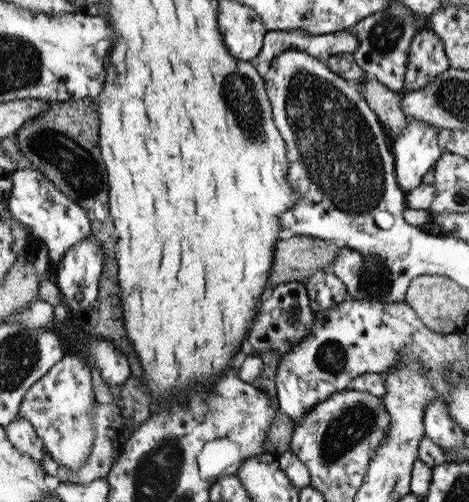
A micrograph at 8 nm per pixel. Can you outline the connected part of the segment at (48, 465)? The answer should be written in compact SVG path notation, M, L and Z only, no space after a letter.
M131 375L122 385L106 383L106 386L113 394L113 401L110 404L94 402L92 422L94 422L95 442L93 442L92 453L88 456L87 462L78 471L72 471L69 467L60 465L47 451L43 451L42 468L46 474L57 476L60 481L69 481L76 485L89 485L97 478L104 478L133 431L150 417L152 398L148 390L141 386L139 378Z

